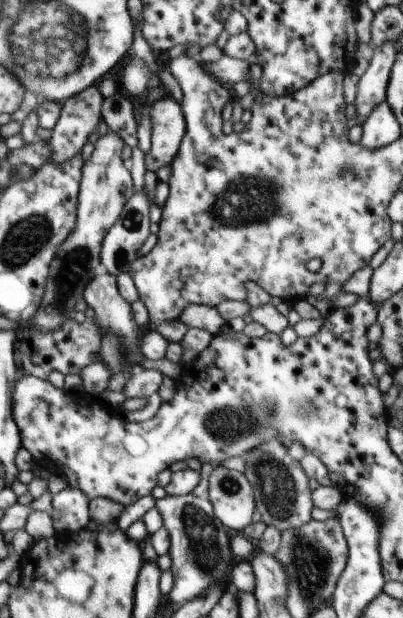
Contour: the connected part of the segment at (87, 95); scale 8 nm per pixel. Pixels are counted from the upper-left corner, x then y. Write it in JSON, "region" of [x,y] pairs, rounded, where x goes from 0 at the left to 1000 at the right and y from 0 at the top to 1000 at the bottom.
{"region":[[[226,141],[156,167],[149,189],[127,212],[119,262],[151,265],[201,248],[256,191],[248,170],[253,154]]]}

